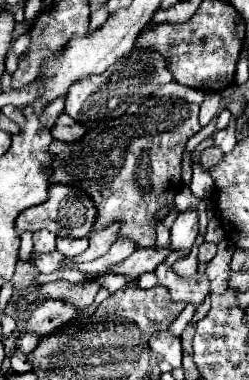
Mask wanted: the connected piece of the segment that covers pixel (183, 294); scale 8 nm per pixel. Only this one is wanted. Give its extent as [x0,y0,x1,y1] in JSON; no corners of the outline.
[154,263,210,305]

